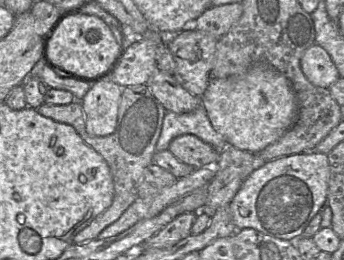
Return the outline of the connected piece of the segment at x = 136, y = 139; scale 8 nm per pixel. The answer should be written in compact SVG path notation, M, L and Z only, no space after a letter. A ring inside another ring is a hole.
M146 84L122 88L116 129L111 135L104 137L93 136L87 132L85 114L79 100L62 105L43 103L37 108L37 111L47 118L74 127L83 141L99 153L110 167L114 181L113 202L109 208L74 236L73 243L81 244L97 239L102 230L117 221L123 212L138 199L140 179L144 170L153 163L155 146L167 111Z

